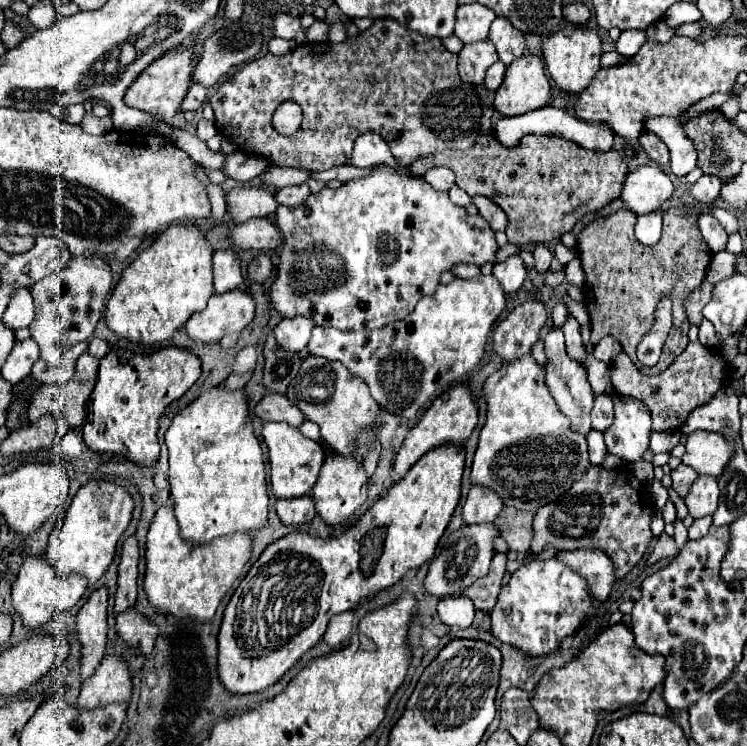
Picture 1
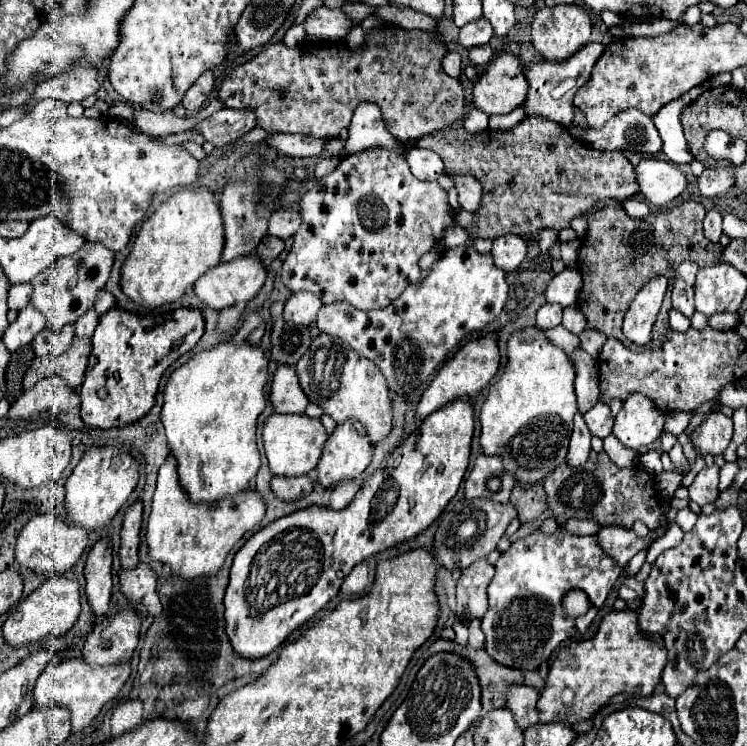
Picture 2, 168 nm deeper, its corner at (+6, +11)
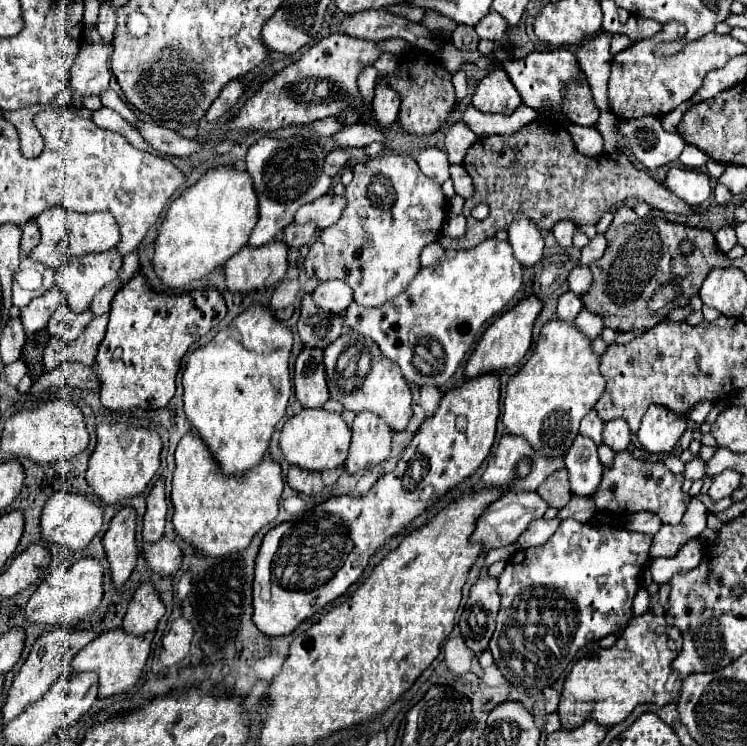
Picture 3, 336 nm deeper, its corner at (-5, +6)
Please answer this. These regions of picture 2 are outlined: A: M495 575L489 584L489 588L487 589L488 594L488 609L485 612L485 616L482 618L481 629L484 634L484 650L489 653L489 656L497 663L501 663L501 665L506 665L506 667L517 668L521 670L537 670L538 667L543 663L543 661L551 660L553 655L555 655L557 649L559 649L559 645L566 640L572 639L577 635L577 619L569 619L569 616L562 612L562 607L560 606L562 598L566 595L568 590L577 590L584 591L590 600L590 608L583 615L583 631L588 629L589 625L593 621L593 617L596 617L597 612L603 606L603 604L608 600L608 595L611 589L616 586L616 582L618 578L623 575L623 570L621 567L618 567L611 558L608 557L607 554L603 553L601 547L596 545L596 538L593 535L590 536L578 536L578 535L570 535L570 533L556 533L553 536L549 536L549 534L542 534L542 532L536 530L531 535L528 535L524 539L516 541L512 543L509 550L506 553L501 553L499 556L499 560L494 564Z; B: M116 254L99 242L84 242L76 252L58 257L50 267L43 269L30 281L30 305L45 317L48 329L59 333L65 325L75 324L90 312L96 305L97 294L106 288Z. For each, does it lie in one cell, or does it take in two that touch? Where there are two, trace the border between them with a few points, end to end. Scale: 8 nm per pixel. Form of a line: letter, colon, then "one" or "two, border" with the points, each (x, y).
A: one
B: one

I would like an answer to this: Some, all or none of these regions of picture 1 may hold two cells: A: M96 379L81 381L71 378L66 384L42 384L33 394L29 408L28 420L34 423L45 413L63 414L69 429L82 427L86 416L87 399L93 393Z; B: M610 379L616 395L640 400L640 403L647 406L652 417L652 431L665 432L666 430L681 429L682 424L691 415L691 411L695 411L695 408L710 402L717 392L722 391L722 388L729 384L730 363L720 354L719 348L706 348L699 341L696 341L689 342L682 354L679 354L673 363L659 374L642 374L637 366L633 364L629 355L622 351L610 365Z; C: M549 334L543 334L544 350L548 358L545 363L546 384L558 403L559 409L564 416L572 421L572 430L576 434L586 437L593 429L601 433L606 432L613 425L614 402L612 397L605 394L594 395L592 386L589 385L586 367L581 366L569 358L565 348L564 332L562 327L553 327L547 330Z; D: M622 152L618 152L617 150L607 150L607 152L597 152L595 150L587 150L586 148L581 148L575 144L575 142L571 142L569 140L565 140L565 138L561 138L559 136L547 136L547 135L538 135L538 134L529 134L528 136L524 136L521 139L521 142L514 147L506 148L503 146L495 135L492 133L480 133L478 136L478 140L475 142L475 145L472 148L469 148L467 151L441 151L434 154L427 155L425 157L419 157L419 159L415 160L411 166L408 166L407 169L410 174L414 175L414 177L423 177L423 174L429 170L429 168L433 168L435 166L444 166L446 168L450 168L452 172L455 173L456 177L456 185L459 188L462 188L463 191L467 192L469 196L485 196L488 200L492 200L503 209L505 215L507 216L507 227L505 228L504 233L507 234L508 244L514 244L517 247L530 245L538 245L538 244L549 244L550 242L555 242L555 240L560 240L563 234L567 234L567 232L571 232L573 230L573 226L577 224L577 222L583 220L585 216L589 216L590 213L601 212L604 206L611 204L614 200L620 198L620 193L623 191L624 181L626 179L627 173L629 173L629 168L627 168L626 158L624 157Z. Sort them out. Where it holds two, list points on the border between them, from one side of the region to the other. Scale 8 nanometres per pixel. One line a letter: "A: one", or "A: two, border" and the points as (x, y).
A: one
B: one
C: two, border (595, 395), (589, 414), (592, 428)
D: one

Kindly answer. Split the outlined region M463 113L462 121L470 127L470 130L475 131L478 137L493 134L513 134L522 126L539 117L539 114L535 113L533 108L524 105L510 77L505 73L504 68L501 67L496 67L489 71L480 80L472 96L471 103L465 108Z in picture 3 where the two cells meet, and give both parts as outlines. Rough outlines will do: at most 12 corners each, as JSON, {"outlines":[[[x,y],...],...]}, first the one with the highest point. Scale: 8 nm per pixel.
{"outlines":[[[504,68],[480,80],[471,99],[480,112],[513,114],[523,104]],[[470,103],[462,121],[476,136],[513,134],[539,117],[520,104],[513,114],[486,114]]]}

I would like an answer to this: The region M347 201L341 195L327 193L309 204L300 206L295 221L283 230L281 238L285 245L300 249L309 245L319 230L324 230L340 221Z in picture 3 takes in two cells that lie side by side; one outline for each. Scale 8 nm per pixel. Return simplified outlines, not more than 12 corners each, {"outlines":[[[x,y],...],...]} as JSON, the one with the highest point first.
{"outlines":[[[327,193],[300,206],[295,222],[324,230],[340,221],[347,201]],[[315,222],[292,223],[283,230],[285,245],[309,245],[319,227]]]}

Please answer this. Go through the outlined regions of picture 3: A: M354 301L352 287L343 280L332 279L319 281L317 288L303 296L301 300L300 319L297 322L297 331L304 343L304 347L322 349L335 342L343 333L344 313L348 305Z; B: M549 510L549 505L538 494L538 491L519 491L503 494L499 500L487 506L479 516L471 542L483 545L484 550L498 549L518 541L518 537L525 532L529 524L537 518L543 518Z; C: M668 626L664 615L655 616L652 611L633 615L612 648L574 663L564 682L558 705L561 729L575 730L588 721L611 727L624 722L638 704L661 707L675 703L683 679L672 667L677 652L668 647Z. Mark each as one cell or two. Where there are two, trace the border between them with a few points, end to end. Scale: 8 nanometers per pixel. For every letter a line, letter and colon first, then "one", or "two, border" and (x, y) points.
A: two, border (313, 292), (312, 300), (317, 305), (331, 312), (343, 314)
B: one
C: one

